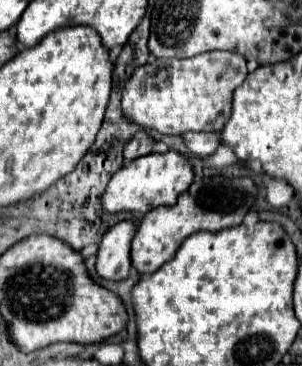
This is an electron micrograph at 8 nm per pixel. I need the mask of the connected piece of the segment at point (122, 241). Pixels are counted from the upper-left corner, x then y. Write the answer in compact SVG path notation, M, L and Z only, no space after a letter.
M121 221L103 235L95 263L95 271L101 279L123 281L129 277L131 271L129 247L133 235L135 235L133 221Z

